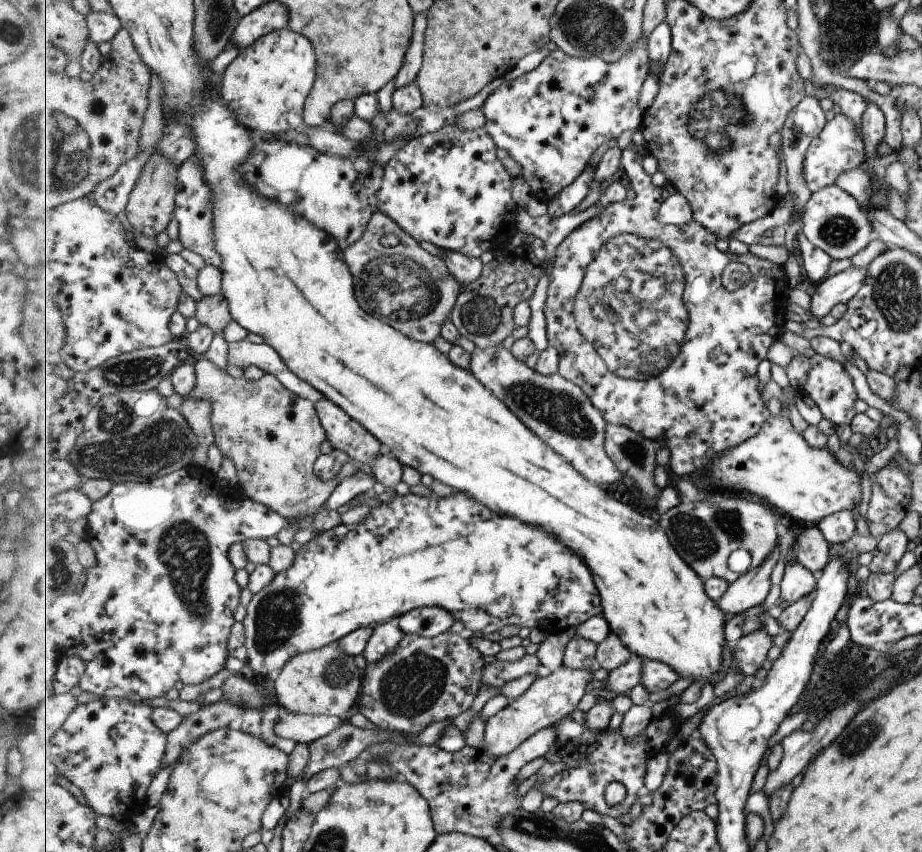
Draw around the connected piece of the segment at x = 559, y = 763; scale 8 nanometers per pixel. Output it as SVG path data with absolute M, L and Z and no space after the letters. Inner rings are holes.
M578 708L570 717L555 724L557 740L554 740L553 748L545 755L545 762L538 770L538 783L534 787L539 788L543 796L552 796L559 803L581 802L585 808L599 815L623 818L635 804L637 796L640 796L641 788L645 786L649 758L665 752L665 746L669 746L673 734L677 734L677 720L681 721L682 718L673 710L661 713L651 719L643 736L629 742L627 738L623 738L620 728L614 732L607 729L593 732L587 726L587 714ZM615 781L625 784L627 797L619 806L609 806L605 793L609 784Z

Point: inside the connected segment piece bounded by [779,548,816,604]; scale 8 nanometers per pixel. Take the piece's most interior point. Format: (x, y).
(797, 581)

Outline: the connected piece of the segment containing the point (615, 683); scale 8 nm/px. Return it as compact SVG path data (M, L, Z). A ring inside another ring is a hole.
M634 654L627 664L619 666L617 670L610 671L606 679L605 691L615 694L615 696L628 695L630 690L642 682L643 662L644 658Z

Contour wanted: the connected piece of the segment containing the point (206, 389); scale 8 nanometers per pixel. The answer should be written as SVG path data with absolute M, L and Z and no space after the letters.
M205 356L195 358L197 384L190 396L209 400L214 406L214 434L217 447L227 458L231 458L237 466L239 490L241 494L255 499L255 502L279 511L287 518L301 518L313 516L330 500L337 486L345 478L359 472L357 464L346 464L336 479L325 481L315 474L314 466L321 456L321 444L325 442L326 430L322 419L319 418L318 409L311 399L303 398L289 390L274 375L265 375L257 382L247 382L244 378L231 378L229 374L217 368Z

